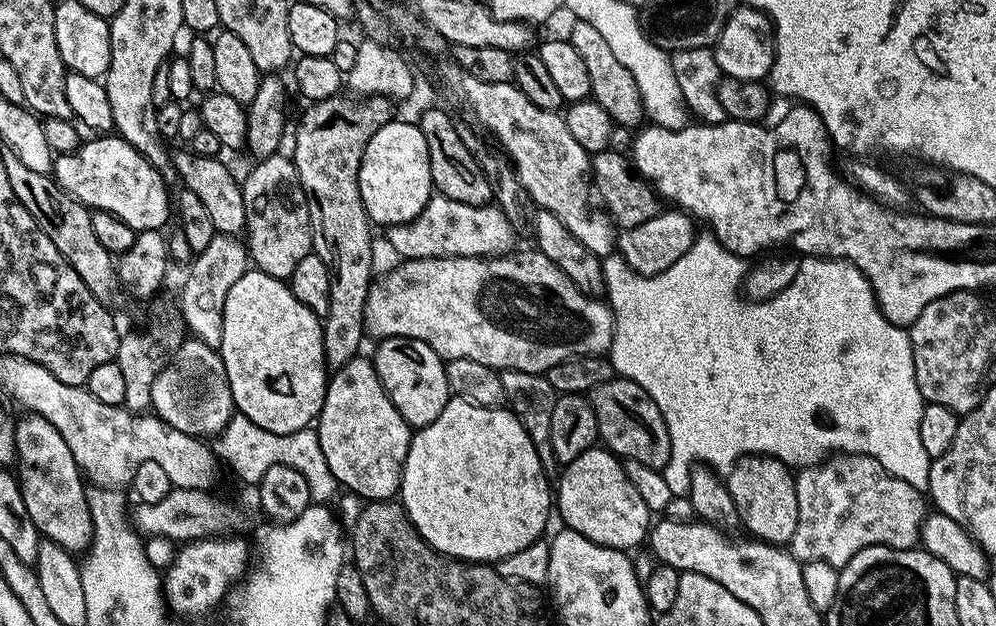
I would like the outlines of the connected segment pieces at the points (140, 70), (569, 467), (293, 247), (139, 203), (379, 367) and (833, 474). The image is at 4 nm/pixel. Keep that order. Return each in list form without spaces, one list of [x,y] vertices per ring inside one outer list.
[[[120,12],[111,17],[110,66],[102,83],[109,98],[110,114],[117,129],[155,129],[156,109],[154,100],[154,74],[165,65],[172,51],[174,34],[185,27],[186,16],[123,16]]]
[[[597,446],[563,465],[560,485],[554,488],[554,504],[567,527],[590,542],[607,548],[633,550],[650,536],[650,513],[638,490],[624,472],[623,463],[607,448]]]
[[[284,155],[258,161],[248,177],[243,177],[240,199],[242,224],[248,227],[246,247],[251,263],[259,271],[287,281],[298,262],[313,251],[310,210],[291,159]]]
[[[100,134],[97,140],[85,139],[71,155],[57,155],[54,179],[73,200],[97,213],[109,212],[133,233],[163,229],[170,220],[170,192],[160,172],[131,144],[115,134]]]
[[[391,336],[379,341],[375,347],[374,363],[378,378],[390,402],[394,402],[398,414],[402,414],[409,428],[424,428],[434,422],[434,418],[442,414],[446,402],[450,399],[444,357],[439,356],[430,346],[426,346],[426,342],[418,342],[418,338],[405,336]]]
[[[869,456],[832,457],[795,473],[798,526],[790,541],[792,555],[801,562],[821,560],[838,570],[866,546],[917,547],[926,515],[921,489],[902,482]]]

